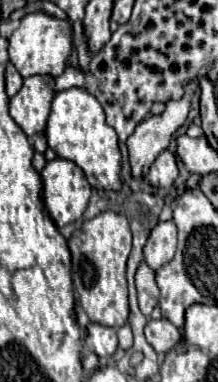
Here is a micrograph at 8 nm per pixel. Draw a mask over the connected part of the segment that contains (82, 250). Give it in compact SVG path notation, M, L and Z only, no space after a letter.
M113 210L101 212L99 216L83 222L73 232L69 240L69 250L73 256L71 262L73 286L79 294L79 302L87 312L89 320L111 328L123 326L129 316L125 262L131 252L131 230L127 218L115 214Z

